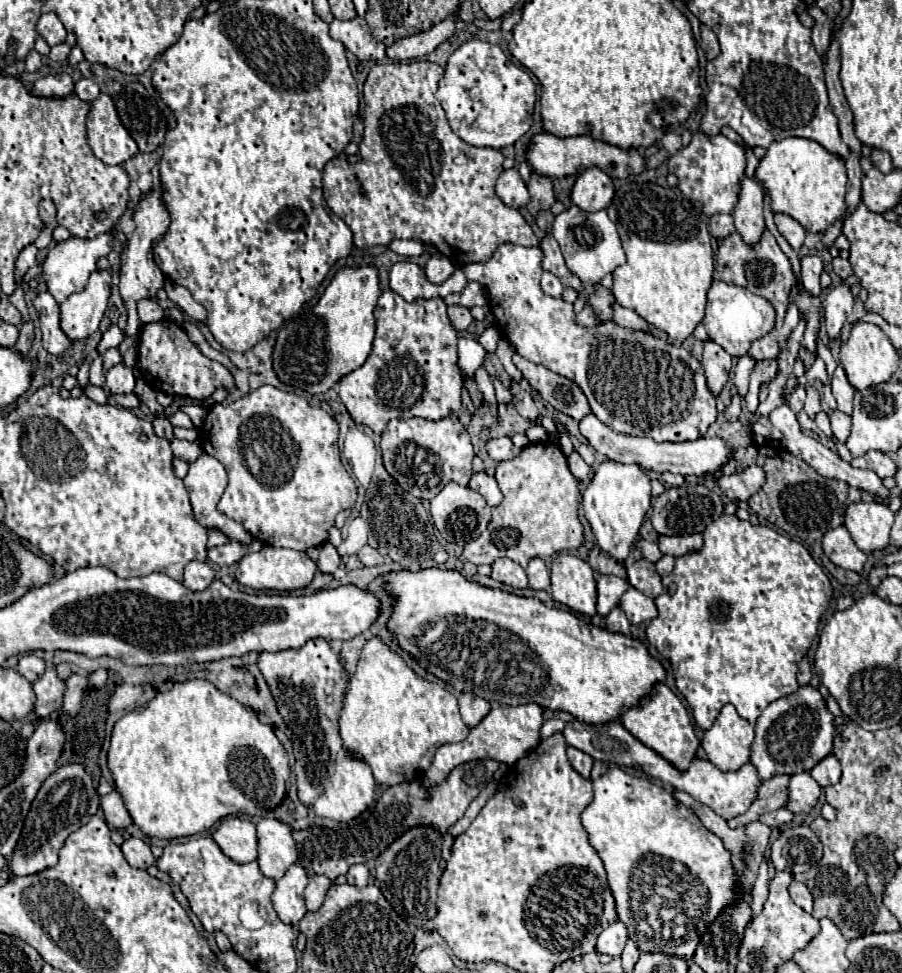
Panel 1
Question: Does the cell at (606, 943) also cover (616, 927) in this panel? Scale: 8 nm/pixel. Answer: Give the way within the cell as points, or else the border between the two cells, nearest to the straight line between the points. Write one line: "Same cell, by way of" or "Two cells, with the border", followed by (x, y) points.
Same cell, by way of (609, 935)

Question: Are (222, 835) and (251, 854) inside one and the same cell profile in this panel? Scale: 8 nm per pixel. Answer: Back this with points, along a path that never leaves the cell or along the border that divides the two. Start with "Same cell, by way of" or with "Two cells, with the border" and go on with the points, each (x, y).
Same cell, by way of (235, 849)

